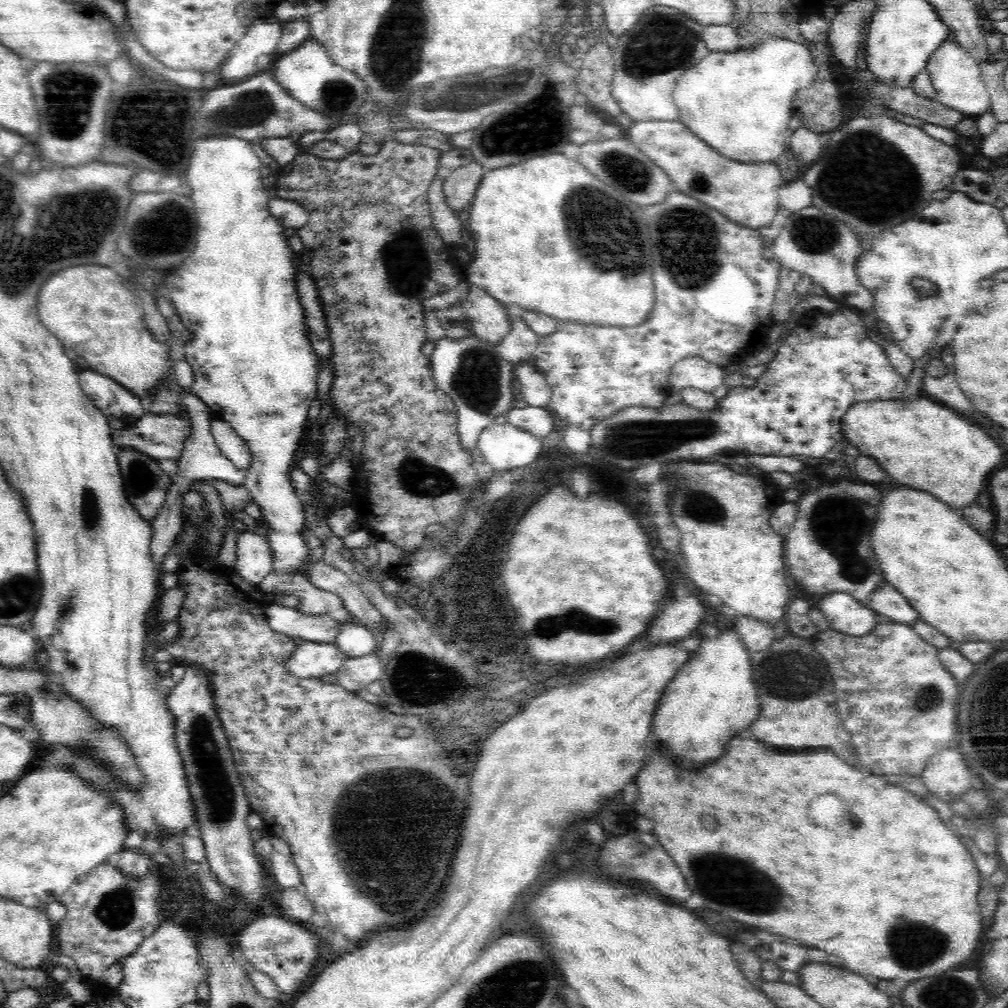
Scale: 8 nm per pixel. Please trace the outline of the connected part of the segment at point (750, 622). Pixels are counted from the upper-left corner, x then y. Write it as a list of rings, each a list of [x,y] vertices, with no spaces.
[[[739,616],[734,628],[749,653],[766,650],[774,641],[773,626],[752,616]]]

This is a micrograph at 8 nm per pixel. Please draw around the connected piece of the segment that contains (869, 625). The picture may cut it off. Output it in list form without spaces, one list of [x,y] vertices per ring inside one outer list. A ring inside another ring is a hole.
[[[835,592],[824,595],[818,609],[829,620],[830,628],[852,637],[864,636],[878,624],[878,614],[851,594]]]

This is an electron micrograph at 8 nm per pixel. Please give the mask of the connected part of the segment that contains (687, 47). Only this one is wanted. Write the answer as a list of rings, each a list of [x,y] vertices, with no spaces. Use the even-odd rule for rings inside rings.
[[[654,5],[638,20],[638,24],[617,36],[616,46],[611,50],[615,68],[611,97],[633,123],[678,120],[678,107],[671,94],[686,70],[710,52],[700,36],[704,27],[681,10]]]

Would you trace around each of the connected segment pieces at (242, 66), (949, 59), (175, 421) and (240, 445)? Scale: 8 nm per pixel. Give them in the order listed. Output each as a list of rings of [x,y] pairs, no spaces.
[[[274,16],[256,20],[250,30],[238,40],[226,63],[220,67],[221,78],[227,82],[240,82],[260,72],[256,67],[258,57],[274,53],[282,38],[283,25]]]
[[[948,40],[932,54],[925,71],[929,74],[932,86],[936,92],[935,100],[948,108],[965,113],[966,116],[977,117],[988,111],[990,106],[989,92],[982,78],[980,65],[968,55],[968,52],[954,40]]]
[[[183,408],[179,413],[167,413],[165,415],[153,415],[148,413],[140,418],[125,420],[125,428],[121,431],[120,436],[112,436],[112,442],[116,450],[120,447],[126,449],[136,449],[157,461],[162,458],[178,461],[184,450],[184,440],[190,434],[190,415]]]
[[[212,414],[210,430],[215,443],[221,453],[228,458],[228,461],[232,461],[235,466],[241,469],[247,469],[252,466],[251,456],[253,454],[246,446],[246,440],[236,434],[229,422]]]

